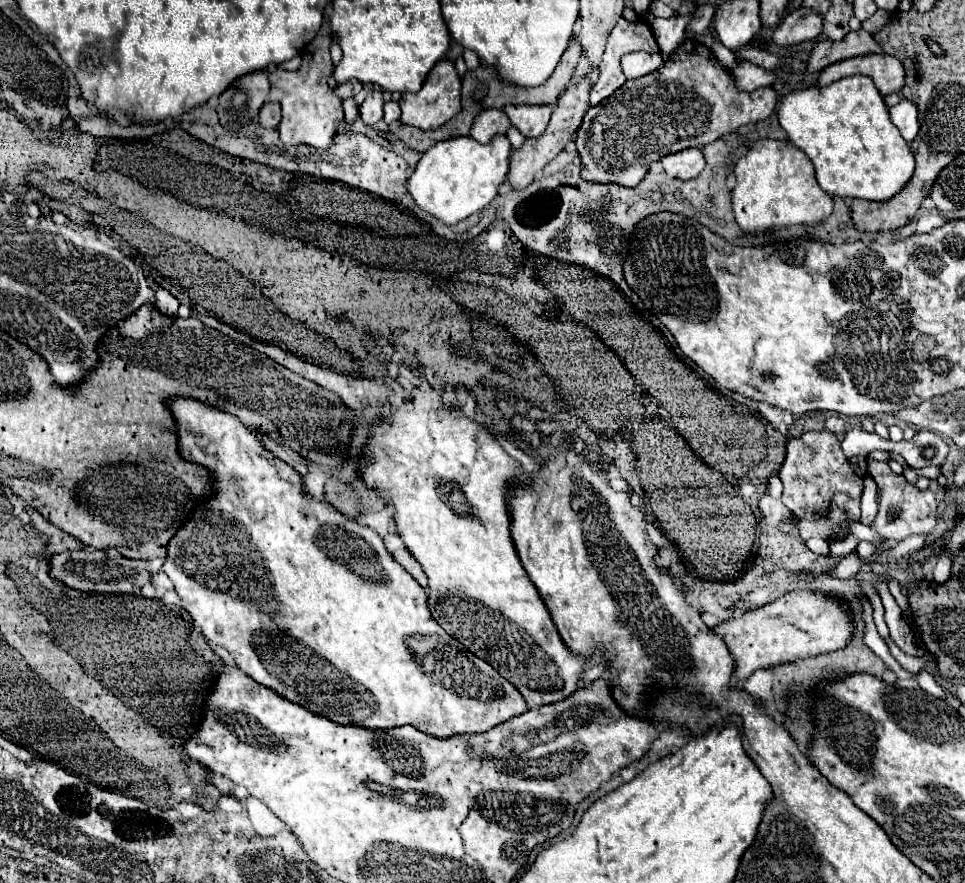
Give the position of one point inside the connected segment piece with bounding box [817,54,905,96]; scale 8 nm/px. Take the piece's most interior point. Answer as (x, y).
(887, 72)

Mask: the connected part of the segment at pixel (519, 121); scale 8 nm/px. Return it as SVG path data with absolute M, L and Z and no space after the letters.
M505 106L503 112L509 116L511 124L527 138L537 138L545 132L551 106Z

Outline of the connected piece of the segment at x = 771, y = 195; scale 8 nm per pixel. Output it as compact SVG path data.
M757 140L735 162L733 172L737 178L737 186L731 192L733 214L745 232L761 234L775 226L817 224L833 212L833 198L819 188L811 160L787 142Z

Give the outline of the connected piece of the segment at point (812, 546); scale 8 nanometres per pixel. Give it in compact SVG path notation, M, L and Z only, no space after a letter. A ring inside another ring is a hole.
M811 538L806 541L806 544L808 548L816 554L826 555L829 553L829 542L827 542L827 540Z

